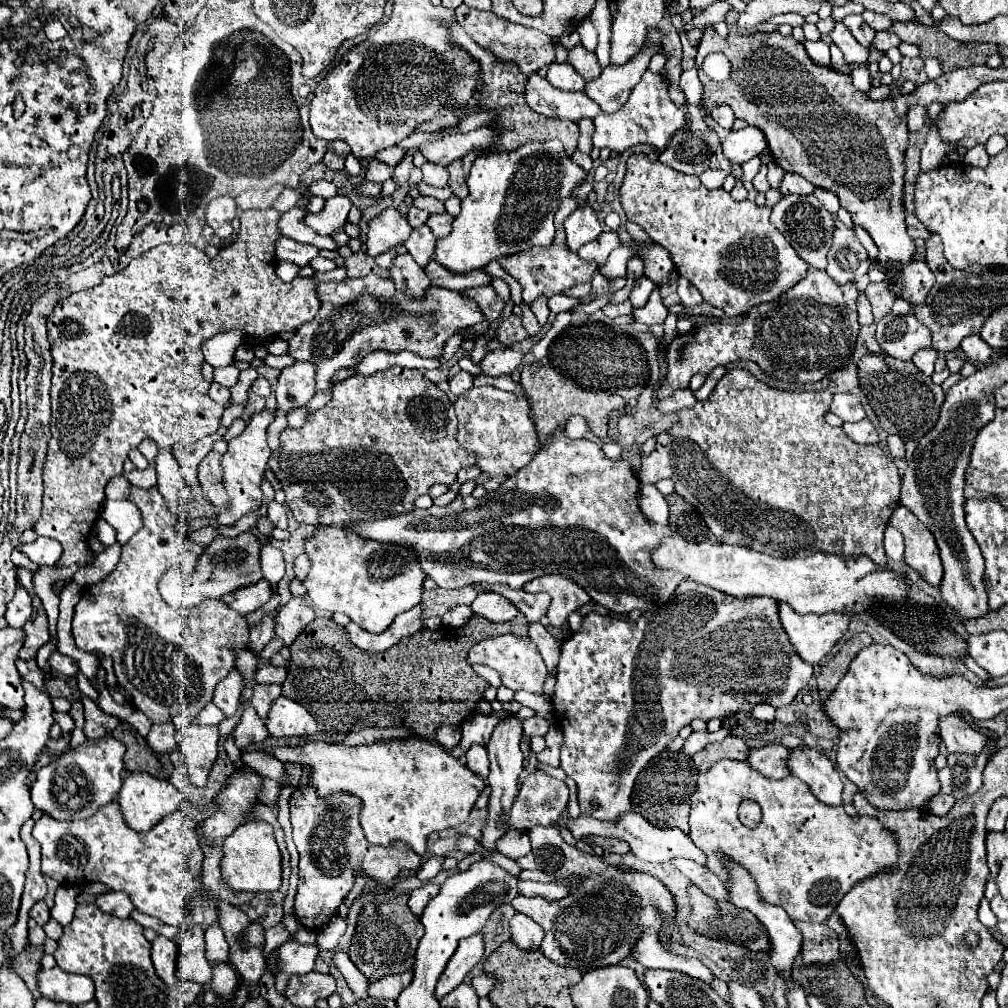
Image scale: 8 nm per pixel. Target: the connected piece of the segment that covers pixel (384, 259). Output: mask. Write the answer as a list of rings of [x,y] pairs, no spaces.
[[[396,246],[396,248],[392,248],[392,250],[386,250],[384,254],[380,254],[380,256],[376,258],[376,264],[382,266],[382,268],[386,268],[386,270],[390,270],[390,268],[392,268],[392,260],[394,260],[398,254],[404,254],[404,252],[406,252],[404,246]]]

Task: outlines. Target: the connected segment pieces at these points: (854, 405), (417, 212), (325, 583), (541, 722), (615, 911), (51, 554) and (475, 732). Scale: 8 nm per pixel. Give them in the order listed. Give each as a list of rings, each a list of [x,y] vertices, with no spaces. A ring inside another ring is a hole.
[[[834,394],[832,412],[844,422],[860,422],[866,418],[866,412],[854,394]]]
[[[410,206],[410,210],[408,210],[408,214],[406,214],[406,220],[408,220],[408,224],[412,226],[412,228],[420,228],[426,220],[428,220],[428,212],[424,212],[424,210],[420,210],[420,208],[414,208],[414,206]]]
[[[320,526],[314,536],[308,538],[306,554],[312,566],[302,584],[312,606],[328,612],[342,612],[368,632],[384,632],[400,612],[420,604],[426,576],[420,564],[416,564],[416,554],[408,548],[360,540],[360,536],[340,532],[340,526]]]
[[[532,716],[528,720],[524,720],[524,734],[528,738],[534,738],[534,736],[546,736],[546,732],[552,728],[552,722],[546,720],[546,718],[540,718],[540,716]]]
[[[538,824],[528,830],[528,838],[532,842],[532,854],[536,856],[538,868],[544,872],[556,874],[560,878],[558,880],[560,884],[578,888],[574,894],[570,894],[568,898],[564,898],[560,902],[548,902],[548,900],[540,900],[540,898],[524,898],[524,896],[518,896],[516,900],[510,902],[516,912],[530,916],[532,920],[536,920],[542,926],[544,940],[542,940],[540,952],[546,958],[550,958],[552,962],[556,962],[560,966],[580,968],[580,972],[586,972],[588,968],[618,964],[622,958],[626,958],[630,954],[632,944],[638,940],[640,930],[644,930],[648,926],[654,926],[656,930],[660,930],[660,922],[664,920],[664,914],[668,914],[670,918],[676,914],[672,894],[660,880],[656,880],[654,876],[648,876],[644,872],[620,872],[616,866],[606,864],[598,856],[594,856],[590,852],[582,852],[580,848],[566,844],[560,836],[558,826],[540,826]],[[568,874],[584,876],[584,880],[580,884],[570,884],[566,878]]]
[[[36,538],[36,542],[22,544],[18,550],[40,566],[52,566],[62,556],[62,546],[52,538]]]
[[[472,714],[462,722],[462,742],[458,748],[452,748],[452,756],[460,756],[468,750],[468,744],[478,742],[478,744],[488,744],[488,736],[492,734],[492,728],[500,722],[498,716],[478,716]]]

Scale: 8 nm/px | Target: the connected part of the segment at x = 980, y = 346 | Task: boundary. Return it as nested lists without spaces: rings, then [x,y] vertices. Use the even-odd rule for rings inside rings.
[[[976,334],[964,338],[960,348],[964,350],[964,354],[966,354],[966,358],[970,362],[984,362],[984,360],[988,360],[992,356],[992,348],[980,336],[976,336]]]

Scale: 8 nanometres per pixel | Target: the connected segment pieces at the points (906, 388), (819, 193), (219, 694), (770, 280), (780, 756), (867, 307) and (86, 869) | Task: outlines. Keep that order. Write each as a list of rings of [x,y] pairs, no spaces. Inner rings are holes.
[[[868,354],[858,362],[858,374],[862,390],[866,392],[880,426],[888,434],[918,440],[920,432],[928,432],[936,424],[940,404],[944,402],[944,392],[912,362],[902,362],[886,354]]]
[[[816,188],[816,190],[814,190],[814,196],[822,202],[822,206],[824,206],[830,214],[836,214],[836,212],[838,212],[840,204],[838,204],[838,198],[834,196],[834,192],[828,192],[828,190],[820,190],[820,188]]]
[[[232,672],[232,676],[224,678],[218,686],[216,686],[216,692],[214,692],[214,704],[224,712],[224,716],[232,716],[238,706],[240,706],[240,696],[242,696],[242,688],[244,688],[244,682],[242,682],[242,676],[240,672]]]
[[[632,154],[626,164],[626,176],[620,186],[620,204],[628,222],[636,222],[648,234],[654,244],[668,250],[678,274],[688,278],[704,302],[714,308],[722,308],[730,318],[746,314],[748,308],[776,300],[782,292],[796,286],[808,272],[808,264],[796,256],[796,250],[784,240],[784,236],[770,224],[770,208],[756,202],[736,202],[722,188],[708,190],[698,176],[680,174],[660,162],[652,162],[646,154]]]
[[[766,744],[762,748],[748,748],[748,756],[746,762],[760,774],[766,774],[768,778],[788,776],[788,768],[784,768],[784,756],[788,756],[786,746]]]
[[[864,293],[859,294],[857,302],[858,322],[861,326],[868,326],[873,323],[871,305]]]
[[[116,802],[106,804],[96,816],[88,820],[76,820],[64,824],[42,816],[32,836],[42,846],[42,874],[54,878],[62,886],[84,886],[88,882],[102,882],[110,890],[128,892],[138,912],[154,916],[164,924],[182,926],[184,920],[184,890],[182,870],[188,862],[194,872],[202,870],[204,854],[196,836],[196,822],[190,820],[182,810],[168,814],[148,832],[132,832],[122,816]]]

